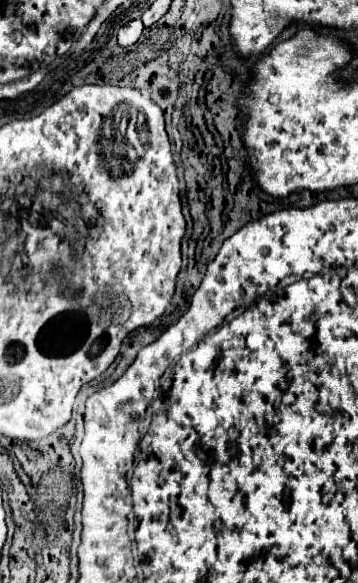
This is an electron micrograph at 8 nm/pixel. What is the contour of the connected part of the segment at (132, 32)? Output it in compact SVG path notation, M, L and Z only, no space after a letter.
M140 19L126 23L126 25L120 27L120 31L118 31L118 45L120 45L120 47L130 47L130 45L134 45L134 43L140 39L142 29L144 29L144 25L142 25Z

